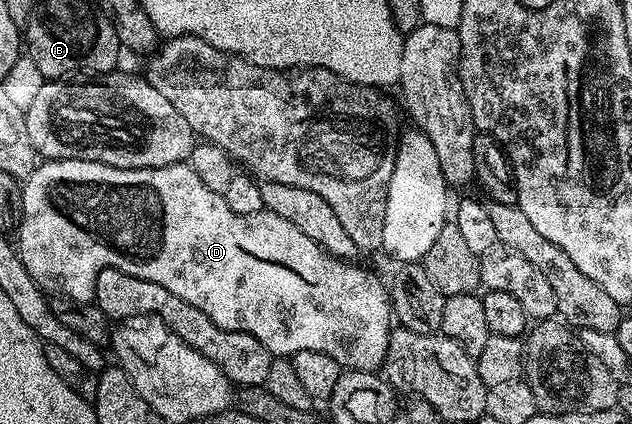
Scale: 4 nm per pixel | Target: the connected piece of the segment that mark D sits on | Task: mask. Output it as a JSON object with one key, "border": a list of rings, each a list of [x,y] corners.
{"border":[[[52,159],[43,161],[36,166],[35,172],[27,178],[22,184],[23,188],[23,215],[19,219],[19,229],[17,232],[17,250],[21,261],[25,265],[25,269],[29,269],[29,277],[33,277],[33,281],[37,281],[37,285],[43,288],[44,292],[54,293],[55,295],[64,295],[73,301],[81,301],[82,303],[90,303],[95,298],[95,282],[97,281],[97,273],[101,273],[101,269],[112,267],[121,273],[129,273],[133,277],[141,277],[145,281],[153,281],[157,285],[161,285],[165,289],[169,289],[169,293],[173,293],[177,297],[181,297],[181,301],[189,301],[189,305],[193,305],[197,309],[201,309],[201,313],[205,313],[205,317],[209,317],[209,321],[213,321],[213,325],[221,325],[221,329],[229,329],[230,331],[244,331],[253,337],[257,337],[257,341],[261,341],[261,345],[265,345],[265,349],[271,352],[275,357],[290,357],[304,351],[305,349],[313,349],[317,353],[325,353],[329,357],[333,357],[333,361],[337,361],[340,368],[350,369],[352,371],[373,371],[378,372],[383,366],[387,350],[389,349],[389,337],[393,330],[393,312],[391,310],[391,297],[388,288],[378,277],[367,269],[361,269],[354,262],[344,261],[342,259],[334,259],[327,251],[322,251],[316,243],[309,241],[309,237],[305,237],[305,233],[301,233],[301,229],[297,229],[297,225],[293,225],[293,221],[285,221],[285,217],[277,217],[272,211],[262,210],[252,215],[238,215],[233,213],[233,209],[229,209],[229,205],[225,205],[222,195],[213,193],[213,189],[209,189],[209,185],[201,182],[201,177],[197,177],[197,173],[193,173],[193,169],[187,163],[178,163],[177,165],[165,165],[164,167],[154,167],[153,169],[117,169],[110,167],[104,163],[94,163],[93,161],[85,161],[84,159]]]}

